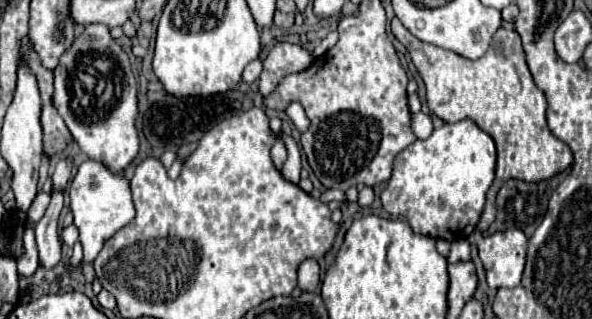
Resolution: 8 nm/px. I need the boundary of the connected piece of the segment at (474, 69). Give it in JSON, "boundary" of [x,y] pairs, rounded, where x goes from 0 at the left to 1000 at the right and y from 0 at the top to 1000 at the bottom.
{"boundary":[[[671,53],[660,66],[660,97],[688,147],[694,191],[718,260],[725,348],[752,386],[796,373],[819,417],[826,417],[840,455],[836,567],[823,605],[823,643],[806,705],[813,730],[823,730],[823,712],[836,693],[836,618],[856,561],[904,574],[954,536],[968,511],[965,467],[924,398],[921,298],[907,279],[894,229],[880,116],[867,91],[846,85],[836,103],[823,166],[809,185],[789,185],[765,160],[708,129],[677,78]]]}

